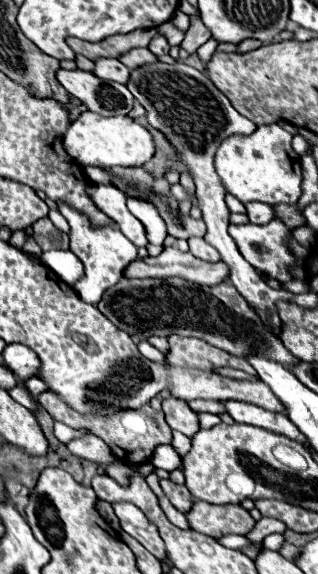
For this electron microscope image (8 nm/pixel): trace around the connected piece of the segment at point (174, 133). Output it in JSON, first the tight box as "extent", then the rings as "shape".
{"extent":[126,62,290,320],"shape":[[[154,62],[140,66],[130,72],[130,80],[126,88],[132,92],[132,96],[146,108],[146,118],[150,126],[158,128],[160,132],[166,134],[166,138],[172,142],[172,146],[178,150],[180,160],[188,166],[188,172],[194,176],[196,182],[196,196],[200,200],[200,210],[202,218],[208,226],[208,232],[204,240],[212,244],[220,256],[222,262],[228,264],[230,268],[230,282],[234,288],[256,308],[256,312],[266,320],[268,312],[276,308],[276,300],[286,300],[290,292],[288,290],[274,290],[266,286],[266,282],[260,278],[258,270],[240,254],[236,242],[228,234],[230,226],[230,210],[224,202],[224,186],[218,180],[218,174],[214,170],[214,152],[232,134],[252,134],[256,128],[252,122],[248,122],[242,114],[238,114],[232,104],[226,100],[226,96],[204,76],[204,72],[186,66],[184,62],[174,62],[174,64],[164,64],[164,62]]]}

